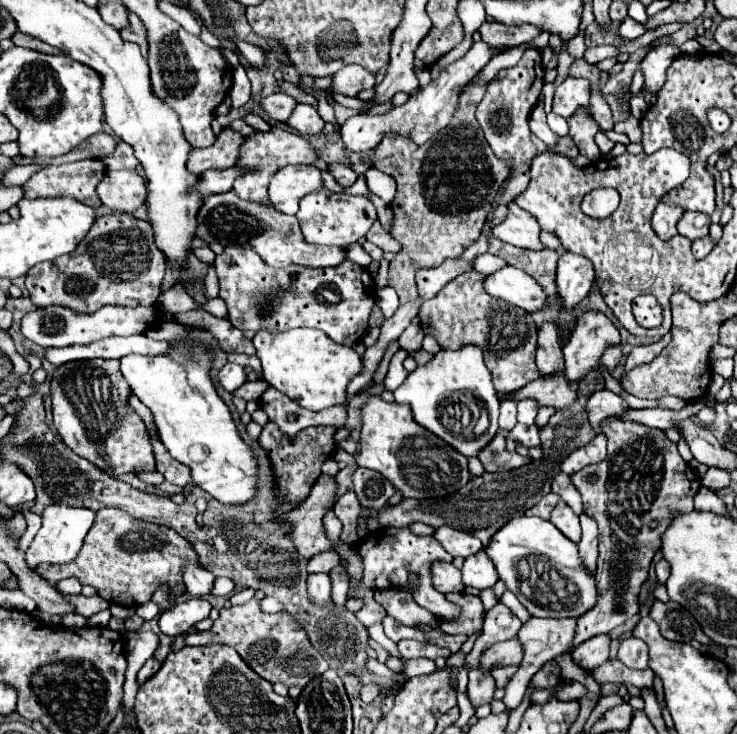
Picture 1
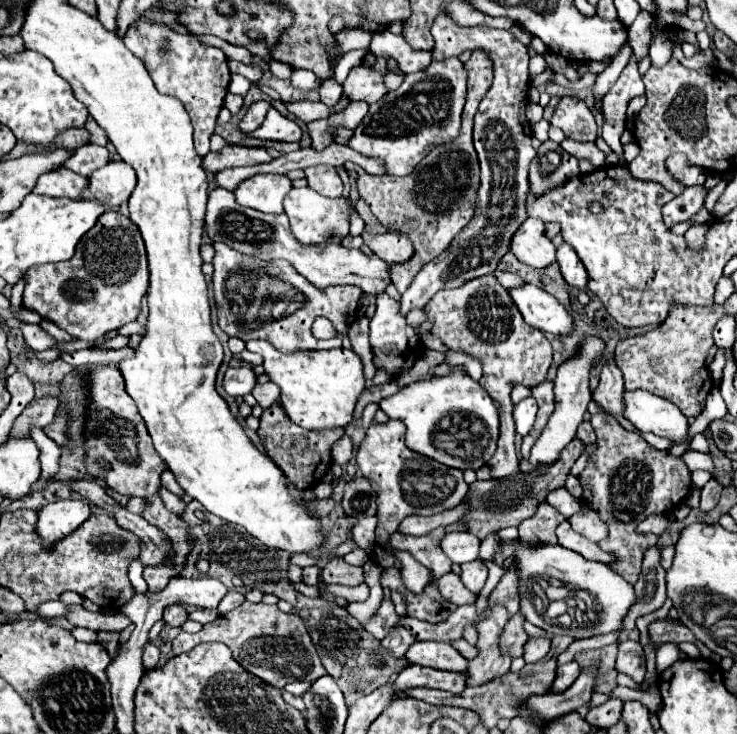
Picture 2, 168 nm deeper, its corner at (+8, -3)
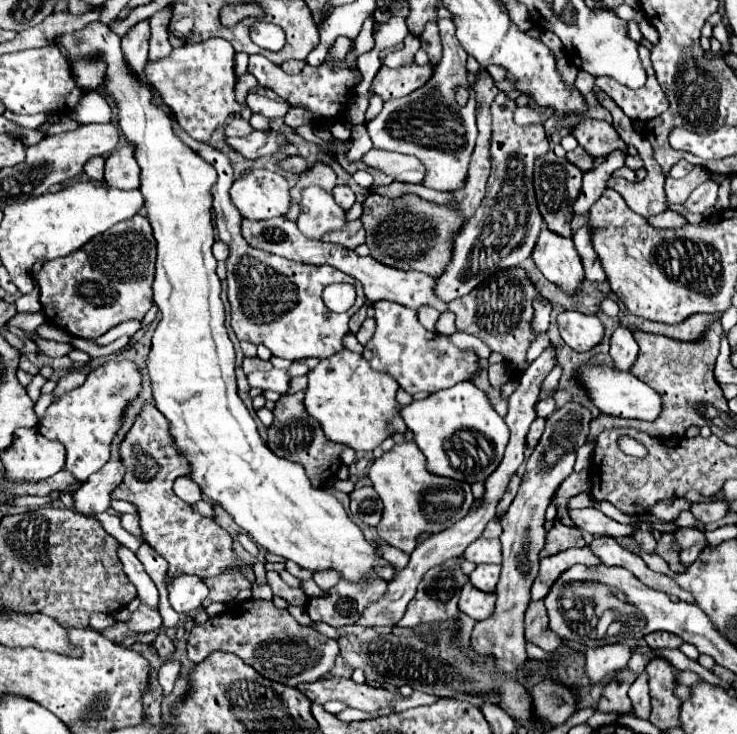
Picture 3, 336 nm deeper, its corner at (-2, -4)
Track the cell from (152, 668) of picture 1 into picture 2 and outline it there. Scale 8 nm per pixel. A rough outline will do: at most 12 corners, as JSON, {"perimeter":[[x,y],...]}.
{"perimeter":[[153,642],[143,648],[143,668],[153,670],[159,662],[159,648]]}

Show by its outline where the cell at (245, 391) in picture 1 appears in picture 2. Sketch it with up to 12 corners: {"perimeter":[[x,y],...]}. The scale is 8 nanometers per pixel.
{"perimeter":[[257,384],[253,396],[263,408],[279,400],[277,384]]}

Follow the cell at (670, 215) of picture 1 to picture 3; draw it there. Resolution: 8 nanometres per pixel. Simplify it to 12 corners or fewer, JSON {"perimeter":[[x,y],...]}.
{"perimeter":[[701,183],[685,201],[689,213],[705,213],[717,201],[719,185]]}

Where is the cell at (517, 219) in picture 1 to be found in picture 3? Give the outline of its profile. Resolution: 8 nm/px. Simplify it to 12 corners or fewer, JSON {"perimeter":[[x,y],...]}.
{"perimeter":[[543,229],[539,271],[565,293],[579,291],[583,265],[571,239]]}

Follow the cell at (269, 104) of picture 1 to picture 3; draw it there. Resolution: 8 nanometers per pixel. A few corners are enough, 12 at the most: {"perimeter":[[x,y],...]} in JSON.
{"perimeter":[[245,119],[225,125],[227,137],[243,137],[253,127]]}

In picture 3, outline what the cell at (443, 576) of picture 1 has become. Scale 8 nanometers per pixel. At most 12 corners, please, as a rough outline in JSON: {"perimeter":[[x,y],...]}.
{"perimeter":[[463,585],[459,611],[475,621],[495,609],[495,595]]}

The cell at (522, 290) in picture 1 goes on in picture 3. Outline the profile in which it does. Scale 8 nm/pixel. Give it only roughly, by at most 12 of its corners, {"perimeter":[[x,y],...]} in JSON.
{"perimeter":[[561,311],[557,327],[573,351],[589,351],[603,339],[593,315]]}

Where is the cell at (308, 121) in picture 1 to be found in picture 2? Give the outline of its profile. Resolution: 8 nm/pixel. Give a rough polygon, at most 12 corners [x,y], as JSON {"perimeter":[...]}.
{"perimeter":[[269,108],[249,136],[263,142],[299,142],[301,128]]}

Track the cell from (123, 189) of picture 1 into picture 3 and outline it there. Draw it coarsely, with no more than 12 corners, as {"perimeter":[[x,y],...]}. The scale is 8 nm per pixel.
{"perimeter":[[123,145],[105,161],[105,181],[139,189],[141,167],[133,147]]}

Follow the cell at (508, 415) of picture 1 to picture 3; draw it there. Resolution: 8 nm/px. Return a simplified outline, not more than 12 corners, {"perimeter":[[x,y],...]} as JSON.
{"perimeter":[[561,367],[555,369],[543,379],[541,391],[551,393],[557,389]]}

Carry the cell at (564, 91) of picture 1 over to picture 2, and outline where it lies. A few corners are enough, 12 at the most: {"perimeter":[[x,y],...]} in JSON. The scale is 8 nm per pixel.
{"perimeter":[[561,98],[551,124],[595,142],[595,118],[579,98]]}

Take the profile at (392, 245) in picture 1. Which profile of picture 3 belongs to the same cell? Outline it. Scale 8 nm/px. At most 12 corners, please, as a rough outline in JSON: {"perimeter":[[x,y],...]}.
{"perimeter":[[371,193],[371,257],[439,277],[463,219],[417,195]]}

